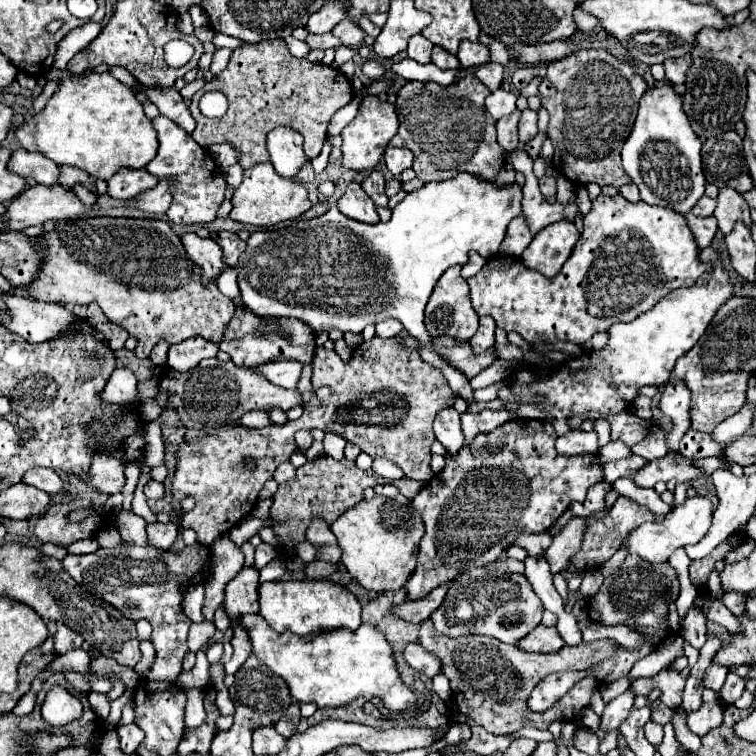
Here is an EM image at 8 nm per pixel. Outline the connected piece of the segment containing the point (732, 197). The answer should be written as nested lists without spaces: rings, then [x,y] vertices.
[[[730,187],[720,189],[716,203],[718,205],[716,205],[714,217],[718,219],[718,227],[720,227],[720,231],[724,235],[728,235],[738,221],[742,221],[746,227],[752,225],[750,209],[746,207],[746,201],[744,201],[744,197],[738,191],[734,191]]]

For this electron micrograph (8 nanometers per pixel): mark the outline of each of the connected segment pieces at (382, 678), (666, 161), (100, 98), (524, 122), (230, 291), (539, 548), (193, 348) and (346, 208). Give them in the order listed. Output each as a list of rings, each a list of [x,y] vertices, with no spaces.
[[[260,615],[242,619],[250,631],[252,651],[270,671],[286,679],[296,701],[314,701],[322,707],[340,707],[356,697],[378,697],[390,711],[406,711],[416,705],[416,695],[400,679],[394,651],[382,631],[362,623],[358,631],[330,631],[330,635],[298,637],[290,631],[276,633]]]
[[[670,83],[656,85],[642,95],[638,117],[630,137],[622,147],[624,171],[640,189],[640,199],[648,205],[662,205],[686,215],[694,203],[704,195],[702,173],[702,141],[692,131],[688,115],[682,109],[682,97]]]
[[[88,73],[70,75],[58,81],[56,93],[50,97],[48,105],[16,129],[16,137],[26,151],[36,151],[52,159],[56,165],[80,167],[94,179],[110,179],[118,169],[144,169],[158,153],[158,139],[152,121],[146,117],[142,103],[136,99],[134,91],[120,83],[112,73]]]
[[[532,109],[522,111],[520,123],[518,123],[518,137],[520,137],[520,143],[528,143],[530,139],[536,137],[536,133],[538,133],[536,121],[538,121],[538,115],[536,115]]]
[[[229,268],[220,275],[217,281],[219,290],[226,296],[234,299],[240,296],[240,290],[237,283],[237,270]]]
[[[520,533],[510,545],[518,545],[528,551],[530,557],[542,557],[552,543],[552,535],[546,533]]]
[[[186,339],[186,343],[178,343],[178,347],[170,347],[168,351],[168,367],[184,373],[196,367],[206,357],[216,357],[218,345],[206,343],[206,339]]]
[[[350,183],[346,187],[346,193],[338,199],[338,209],[346,217],[360,221],[360,223],[378,223],[380,221],[378,213],[376,213],[376,205],[372,203],[372,199],[364,193],[362,185],[358,185],[358,183]]]

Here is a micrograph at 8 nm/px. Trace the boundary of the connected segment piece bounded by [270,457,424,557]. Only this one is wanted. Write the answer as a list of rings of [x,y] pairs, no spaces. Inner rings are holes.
[[[318,457],[314,463],[306,463],[296,469],[294,481],[282,483],[278,487],[278,493],[274,495],[274,505],[270,509],[270,515],[276,519],[274,531],[280,537],[280,547],[286,551],[286,557],[294,557],[294,543],[304,539],[306,527],[310,525],[314,515],[320,515],[326,523],[334,523],[346,509],[354,507],[362,499],[362,491],[366,487],[376,487],[380,483],[390,483],[394,485],[404,497],[414,499],[414,495],[424,487],[424,483],[412,481],[412,479],[398,479],[398,481],[388,481],[374,471],[360,471],[356,463],[344,459],[342,463],[334,463],[332,457]]]

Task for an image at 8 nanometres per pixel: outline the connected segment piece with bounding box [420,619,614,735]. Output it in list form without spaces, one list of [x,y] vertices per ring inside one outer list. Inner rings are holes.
[[[426,619],[420,627],[420,645],[426,651],[438,655],[438,659],[442,659],[442,669],[444,669],[444,675],[450,679],[450,687],[454,691],[454,701],[458,703],[458,711],[472,717],[476,725],[484,727],[488,733],[494,733],[494,735],[508,735],[526,725],[536,729],[548,729],[548,725],[554,719],[562,719],[562,721],[572,719],[576,709],[562,709],[560,703],[552,705],[552,709],[542,713],[530,711],[526,705],[528,693],[532,693],[532,689],[550,673],[584,671],[602,663],[602,659],[608,659],[610,655],[614,655],[612,639],[600,639],[592,643],[584,641],[578,647],[566,645],[562,647],[562,651],[554,655],[528,653],[516,645],[506,645],[486,635],[466,635],[466,637],[452,639],[436,633],[430,619]]]

